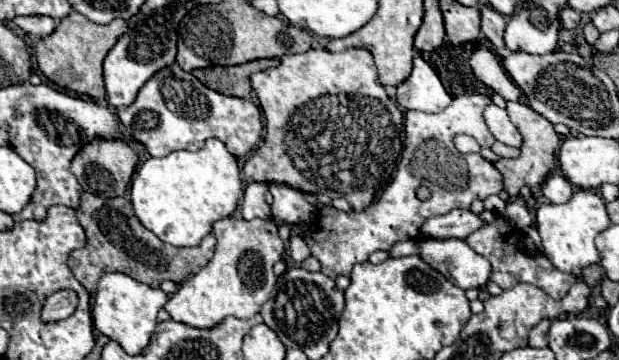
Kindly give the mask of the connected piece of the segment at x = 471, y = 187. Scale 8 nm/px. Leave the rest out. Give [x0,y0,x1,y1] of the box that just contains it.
[291,93,503,279]

